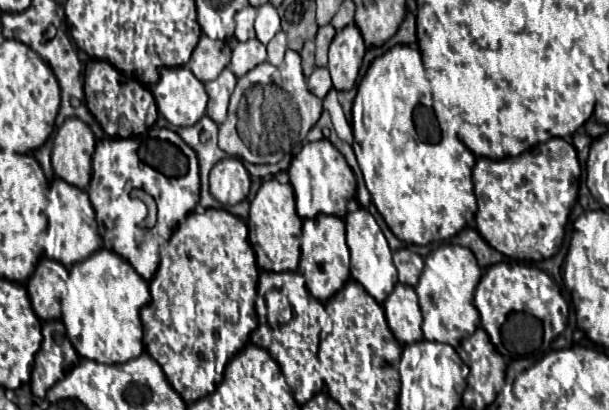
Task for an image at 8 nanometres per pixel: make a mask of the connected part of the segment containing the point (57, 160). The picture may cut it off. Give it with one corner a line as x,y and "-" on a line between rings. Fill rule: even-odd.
69,117
53,139
51,163
55,173
79,187
87,189
91,181
91,155
95,149
95,137
91,129
77,117

